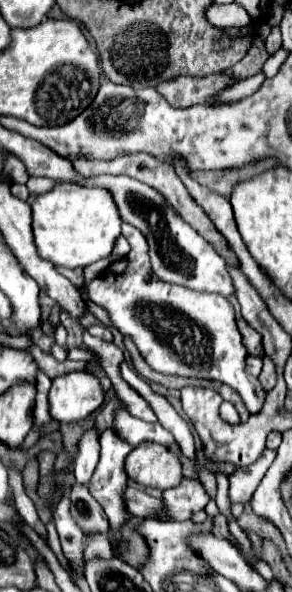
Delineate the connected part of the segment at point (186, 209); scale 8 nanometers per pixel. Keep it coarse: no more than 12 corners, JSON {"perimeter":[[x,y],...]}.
{"perimeter":[[146,153],[112,161],[78,157],[76,171],[128,175],[160,191],[226,261],[240,265],[174,167]]}

